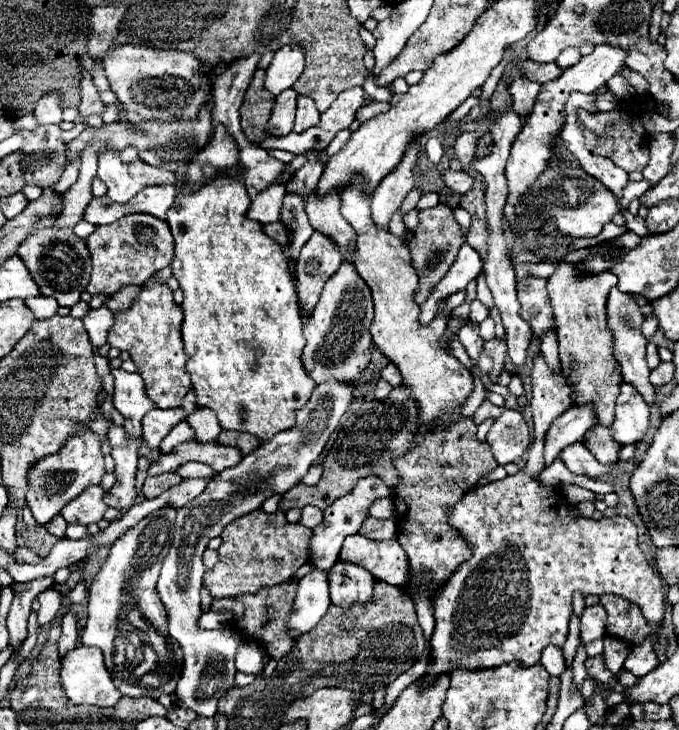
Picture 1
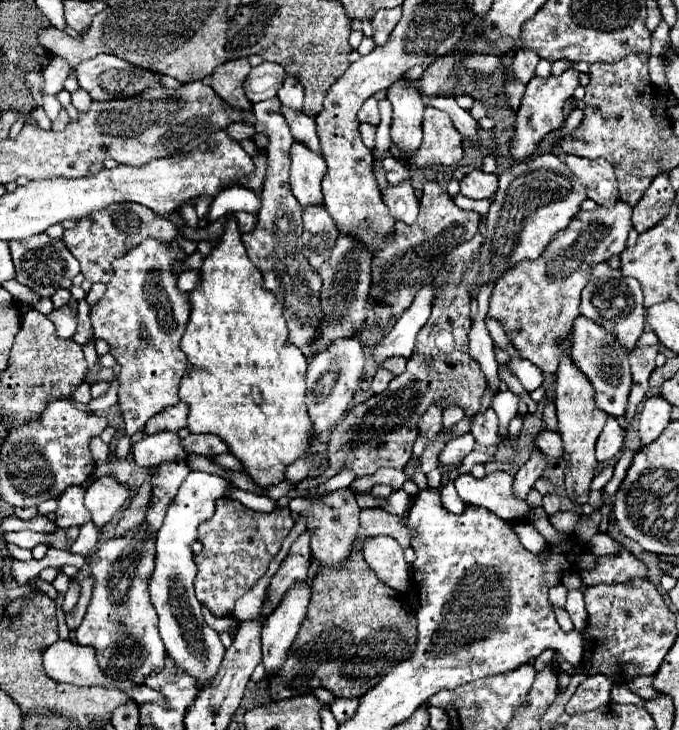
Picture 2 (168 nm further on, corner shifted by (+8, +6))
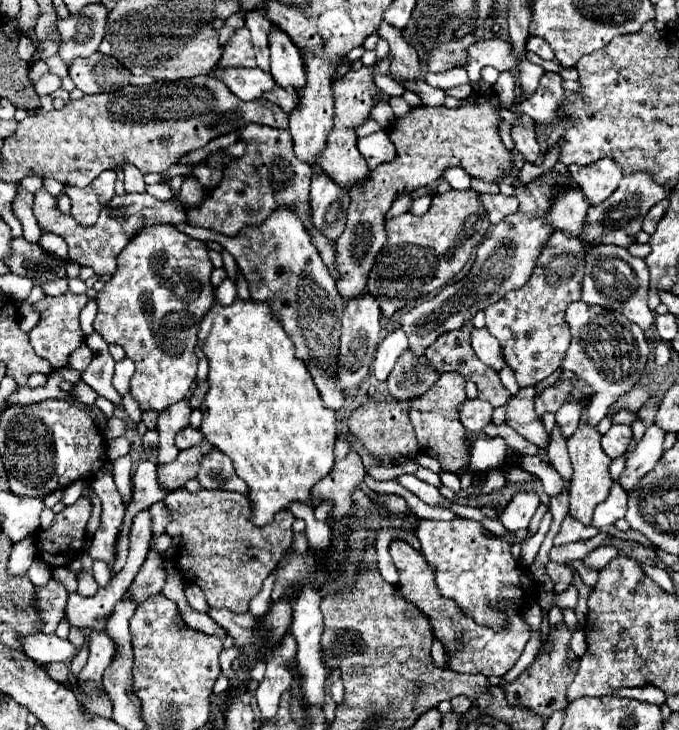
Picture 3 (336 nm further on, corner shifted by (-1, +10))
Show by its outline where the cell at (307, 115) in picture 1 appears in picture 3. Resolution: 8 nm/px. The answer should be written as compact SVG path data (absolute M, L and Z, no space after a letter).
M275 26L269 32L269 46L271 46L271 74L275 76L281 88L295 88L303 90L307 84L303 60L299 48L291 42L291 38L277 30Z

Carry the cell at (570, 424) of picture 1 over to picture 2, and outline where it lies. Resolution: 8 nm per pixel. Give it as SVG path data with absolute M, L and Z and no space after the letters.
M532 448L532 454L530 454L530 460L516 472L514 476L514 482L512 482L512 492L516 498L520 500L526 500L528 492L532 490L534 482L542 476L546 468L546 460L542 456L542 452L538 452L538 448Z

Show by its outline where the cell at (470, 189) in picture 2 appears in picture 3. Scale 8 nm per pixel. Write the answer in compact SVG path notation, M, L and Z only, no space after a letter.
M479 194L479 200L483 202L491 224L501 222L503 216L513 214L519 206L513 196L505 196L505 194Z

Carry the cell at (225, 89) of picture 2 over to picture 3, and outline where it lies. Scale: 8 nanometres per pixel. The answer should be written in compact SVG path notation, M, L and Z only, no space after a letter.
M243 26L241 30L237 30L229 42L225 44L223 56L217 64L219 68L247 68L247 66L255 66L255 50L251 44L251 36L249 30Z

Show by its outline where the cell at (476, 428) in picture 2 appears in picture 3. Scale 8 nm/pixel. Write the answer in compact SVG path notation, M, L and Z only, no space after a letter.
M479 398L475 400L465 400L463 406L459 408L461 412L461 422L469 432L483 432L487 424L493 422L493 406L489 402L481 402Z

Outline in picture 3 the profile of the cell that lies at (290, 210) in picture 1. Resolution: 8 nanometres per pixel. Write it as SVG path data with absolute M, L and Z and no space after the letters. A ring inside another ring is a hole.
M279 206L271 218L267 218L263 224L259 226L245 226L237 236L223 236L217 232L207 232L205 228L195 228L195 226L177 226L181 232L197 238L197 240L215 240L219 242L227 252L233 254L233 258L237 260L237 266L243 270L247 282L249 282L249 292L253 300L271 300L273 312L275 316L281 320L285 332L289 334L289 338L295 342L295 354L307 364L315 386L321 392L323 404L331 410L339 410L345 402L345 392L335 388L335 358L339 354L339 318L343 314L345 302L339 296L337 288L335 288L335 280L331 278L329 268L323 264L319 252L315 250L315 246L311 244L311 234L307 232L307 228L303 226L303 222L299 220L299 216L289 208L289 206ZM261 282L267 286L267 292L261 292Z

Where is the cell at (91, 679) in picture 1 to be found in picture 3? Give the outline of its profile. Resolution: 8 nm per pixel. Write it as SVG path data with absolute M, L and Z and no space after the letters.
M33 634L23 638L23 652L39 662L71 662L77 656L77 648L55 634Z

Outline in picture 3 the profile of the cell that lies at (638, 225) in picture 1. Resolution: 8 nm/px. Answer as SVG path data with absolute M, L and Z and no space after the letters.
M601 158L599 162L587 166L571 164L567 168L573 180L579 182L585 198L589 198L591 204L601 204L603 200L607 200L617 190L623 178L619 166L611 162L611 158Z

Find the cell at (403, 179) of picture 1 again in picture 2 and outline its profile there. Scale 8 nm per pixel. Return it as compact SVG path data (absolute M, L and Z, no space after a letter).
M400 78L398 82L394 82L388 88L388 100L394 106L394 118L392 118L392 142L398 144L402 158L408 160L408 154L418 150L420 142L422 142L422 114L424 114L424 100L422 94L418 90L414 90L414 86L410 86L412 80Z

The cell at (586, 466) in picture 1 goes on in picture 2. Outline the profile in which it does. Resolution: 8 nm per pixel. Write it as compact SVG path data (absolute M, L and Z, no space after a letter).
M548 430L538 432L534 438L534 446L538 446L538 450L550 460L562 458L562 440L558 432L548 432Z

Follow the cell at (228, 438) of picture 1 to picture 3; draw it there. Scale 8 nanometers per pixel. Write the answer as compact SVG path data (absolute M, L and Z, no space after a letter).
M187 426L185 430L181 430L181 432L177 434L177 438L175 438L175 446L177 446L179 450L185 450L185 448L191 448L191 446L201 444L203 440L205 440L205 438L203 438L201 430L195 430L195 428Z

